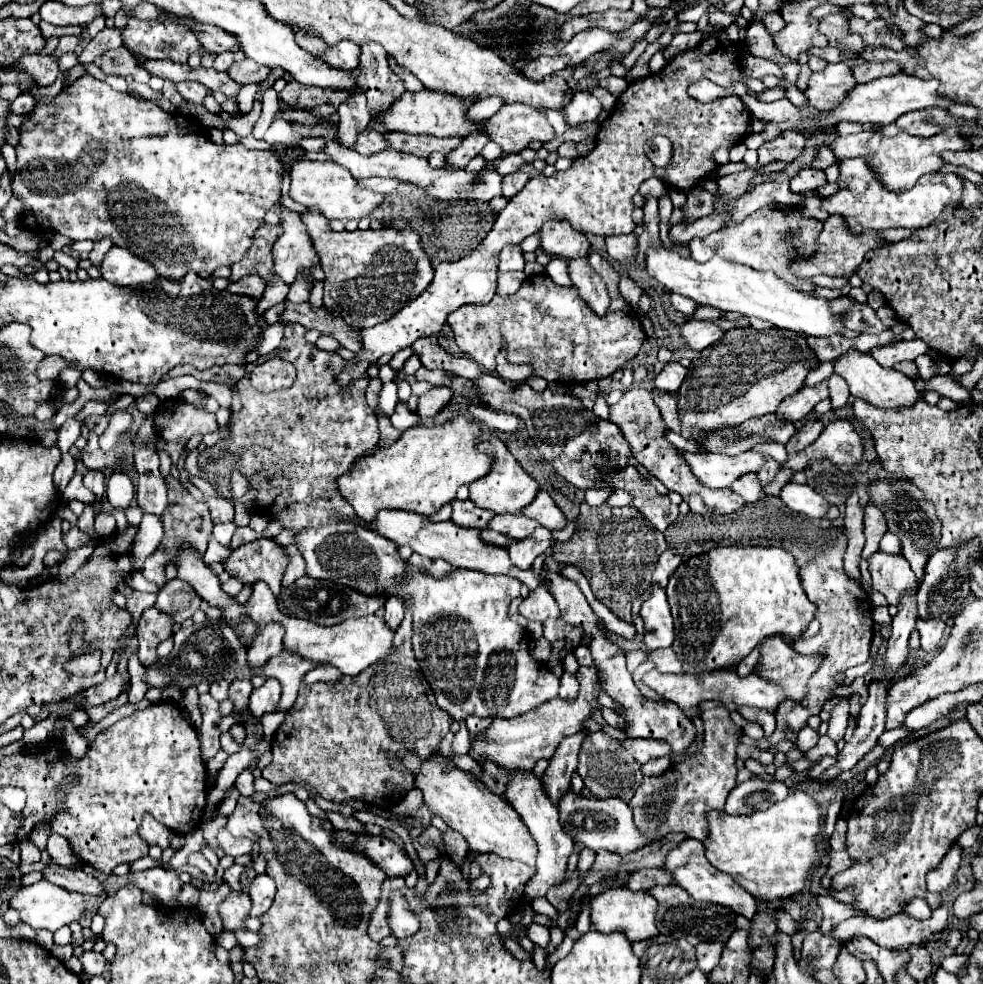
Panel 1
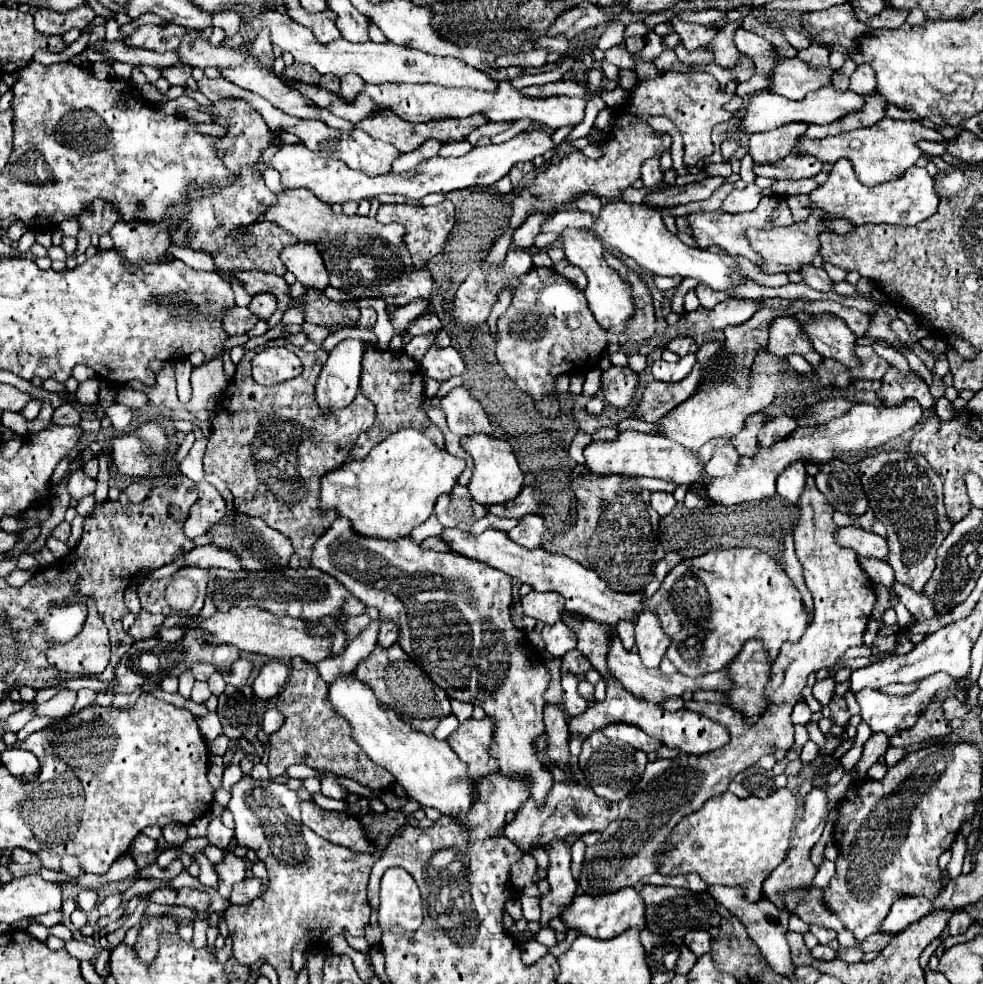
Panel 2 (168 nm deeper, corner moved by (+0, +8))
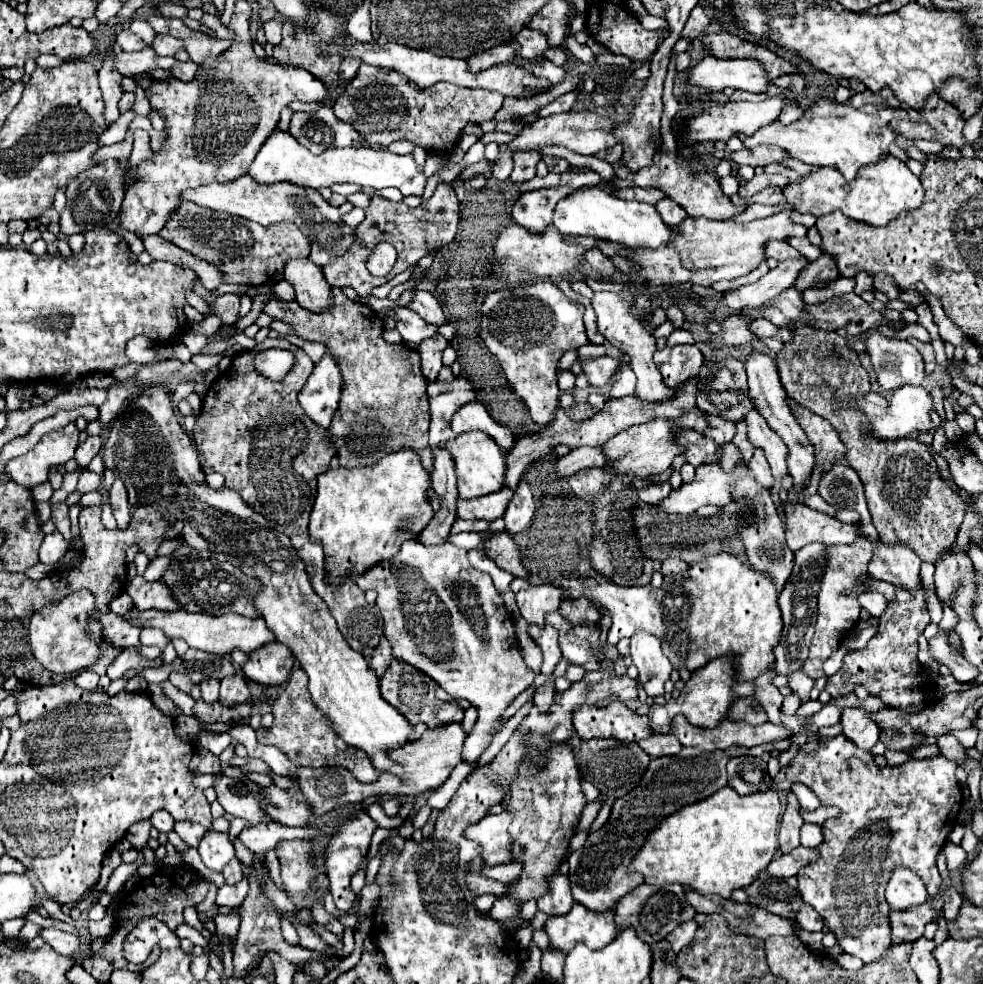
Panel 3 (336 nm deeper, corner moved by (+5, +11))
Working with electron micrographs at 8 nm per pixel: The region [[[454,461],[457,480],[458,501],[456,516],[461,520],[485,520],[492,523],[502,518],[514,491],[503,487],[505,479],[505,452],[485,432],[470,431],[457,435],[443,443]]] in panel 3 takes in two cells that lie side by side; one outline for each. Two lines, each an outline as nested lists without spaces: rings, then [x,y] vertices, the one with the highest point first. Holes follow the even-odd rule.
[[[470,431],[457,435],[453,440],[443,443],[454,461],[458,498],[471,500],[502,490],[505,479],[505,452],[485,432]]]
[[[502,487],[499,492],[487,494],[471,500],[458,499],[456,503],[456,516],[461,520],[485,520],[492,523],[502,518],[511,501],[514,491],[508,487]]]

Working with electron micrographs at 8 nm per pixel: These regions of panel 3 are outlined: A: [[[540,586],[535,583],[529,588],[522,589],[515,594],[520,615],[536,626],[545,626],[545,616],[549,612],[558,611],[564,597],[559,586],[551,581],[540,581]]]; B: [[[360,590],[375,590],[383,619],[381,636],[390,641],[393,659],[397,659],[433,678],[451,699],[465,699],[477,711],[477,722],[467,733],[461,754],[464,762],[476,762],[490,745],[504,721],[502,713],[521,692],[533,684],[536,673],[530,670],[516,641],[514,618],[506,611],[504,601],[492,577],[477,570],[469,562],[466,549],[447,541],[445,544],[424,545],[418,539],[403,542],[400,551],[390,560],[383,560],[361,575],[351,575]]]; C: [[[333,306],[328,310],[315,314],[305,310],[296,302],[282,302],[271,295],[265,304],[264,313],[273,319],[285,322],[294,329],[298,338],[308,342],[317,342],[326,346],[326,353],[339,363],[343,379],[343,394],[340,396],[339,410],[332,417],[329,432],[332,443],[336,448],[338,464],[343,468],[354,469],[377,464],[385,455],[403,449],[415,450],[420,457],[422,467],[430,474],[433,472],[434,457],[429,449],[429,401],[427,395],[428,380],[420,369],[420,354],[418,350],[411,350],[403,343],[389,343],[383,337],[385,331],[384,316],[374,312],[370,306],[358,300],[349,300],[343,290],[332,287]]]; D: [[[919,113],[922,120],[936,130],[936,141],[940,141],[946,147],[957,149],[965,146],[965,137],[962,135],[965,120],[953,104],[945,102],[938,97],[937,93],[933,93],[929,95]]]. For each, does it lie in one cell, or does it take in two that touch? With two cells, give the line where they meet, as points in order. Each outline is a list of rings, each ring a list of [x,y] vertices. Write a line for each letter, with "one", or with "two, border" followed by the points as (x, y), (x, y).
A: one
B: one
C: one
D: one

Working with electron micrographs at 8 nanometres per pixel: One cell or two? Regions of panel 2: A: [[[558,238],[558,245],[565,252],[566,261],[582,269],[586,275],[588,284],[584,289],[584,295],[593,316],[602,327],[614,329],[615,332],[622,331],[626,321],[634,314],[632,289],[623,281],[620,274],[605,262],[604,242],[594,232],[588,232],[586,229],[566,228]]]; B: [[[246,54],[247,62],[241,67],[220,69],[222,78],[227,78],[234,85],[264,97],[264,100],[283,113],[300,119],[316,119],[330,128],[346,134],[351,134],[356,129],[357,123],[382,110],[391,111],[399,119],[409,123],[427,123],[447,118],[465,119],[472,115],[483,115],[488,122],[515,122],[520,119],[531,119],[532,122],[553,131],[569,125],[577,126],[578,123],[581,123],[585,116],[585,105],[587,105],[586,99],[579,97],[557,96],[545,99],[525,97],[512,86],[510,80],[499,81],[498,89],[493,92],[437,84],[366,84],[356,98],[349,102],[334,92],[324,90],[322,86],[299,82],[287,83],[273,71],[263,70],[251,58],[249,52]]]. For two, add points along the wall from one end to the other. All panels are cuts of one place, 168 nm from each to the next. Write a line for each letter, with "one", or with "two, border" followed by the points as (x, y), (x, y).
A: one
B: two, border (291, 86), (294, 86), (313, 104), (328, 108), (338, 117), (342, 117), (355, 124)

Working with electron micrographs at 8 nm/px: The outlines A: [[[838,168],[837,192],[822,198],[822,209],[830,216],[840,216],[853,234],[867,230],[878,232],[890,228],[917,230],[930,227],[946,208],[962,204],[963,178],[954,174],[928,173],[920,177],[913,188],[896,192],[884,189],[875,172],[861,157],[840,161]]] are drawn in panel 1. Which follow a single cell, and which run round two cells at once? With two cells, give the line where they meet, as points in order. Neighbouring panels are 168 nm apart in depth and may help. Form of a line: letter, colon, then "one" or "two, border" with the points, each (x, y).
A: one

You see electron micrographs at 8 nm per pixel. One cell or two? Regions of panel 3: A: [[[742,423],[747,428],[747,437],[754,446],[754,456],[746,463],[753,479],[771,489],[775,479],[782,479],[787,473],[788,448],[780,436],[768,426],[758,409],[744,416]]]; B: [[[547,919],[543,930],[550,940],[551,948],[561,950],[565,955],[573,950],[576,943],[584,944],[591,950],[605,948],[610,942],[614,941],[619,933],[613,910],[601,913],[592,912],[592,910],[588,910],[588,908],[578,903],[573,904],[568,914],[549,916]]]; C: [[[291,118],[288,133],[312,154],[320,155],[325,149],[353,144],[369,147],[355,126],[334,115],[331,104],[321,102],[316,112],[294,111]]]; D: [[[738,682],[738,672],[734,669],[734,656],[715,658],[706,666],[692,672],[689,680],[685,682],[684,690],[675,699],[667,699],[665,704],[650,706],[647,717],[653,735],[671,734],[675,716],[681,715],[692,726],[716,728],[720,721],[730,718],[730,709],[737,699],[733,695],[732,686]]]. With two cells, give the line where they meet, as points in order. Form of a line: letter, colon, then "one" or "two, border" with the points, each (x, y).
A: two, border (755, 449), (758, 448), (763, 453), (774, 479)
B: one
C: one
D: one

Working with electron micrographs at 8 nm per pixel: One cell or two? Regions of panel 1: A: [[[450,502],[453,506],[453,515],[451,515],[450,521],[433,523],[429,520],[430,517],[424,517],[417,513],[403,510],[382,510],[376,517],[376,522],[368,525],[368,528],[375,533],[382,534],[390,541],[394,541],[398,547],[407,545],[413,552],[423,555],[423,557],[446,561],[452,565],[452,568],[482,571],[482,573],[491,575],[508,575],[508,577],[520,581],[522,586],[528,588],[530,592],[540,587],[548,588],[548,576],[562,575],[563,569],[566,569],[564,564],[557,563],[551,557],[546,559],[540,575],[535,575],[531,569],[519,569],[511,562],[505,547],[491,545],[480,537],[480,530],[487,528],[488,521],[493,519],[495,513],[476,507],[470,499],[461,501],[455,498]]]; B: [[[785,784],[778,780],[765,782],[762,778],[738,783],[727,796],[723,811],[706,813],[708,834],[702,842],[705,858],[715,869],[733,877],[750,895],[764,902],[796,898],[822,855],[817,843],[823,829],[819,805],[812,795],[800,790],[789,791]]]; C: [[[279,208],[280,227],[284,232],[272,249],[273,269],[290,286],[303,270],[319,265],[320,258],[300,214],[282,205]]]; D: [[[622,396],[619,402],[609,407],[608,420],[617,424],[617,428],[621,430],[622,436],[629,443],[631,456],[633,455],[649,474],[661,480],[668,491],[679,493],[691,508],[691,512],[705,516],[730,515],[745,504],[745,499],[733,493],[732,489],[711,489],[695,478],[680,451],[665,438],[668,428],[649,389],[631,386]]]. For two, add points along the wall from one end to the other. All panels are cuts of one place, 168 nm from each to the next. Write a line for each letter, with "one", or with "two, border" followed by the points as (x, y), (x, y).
A: two, border (449, 521), (453, 521), (461, 527), (473, 527), (479, 530)
B: two, border (789, 791), (783, 799), (750, 814), (731, 814), (723, 811)
C: one
D: one

